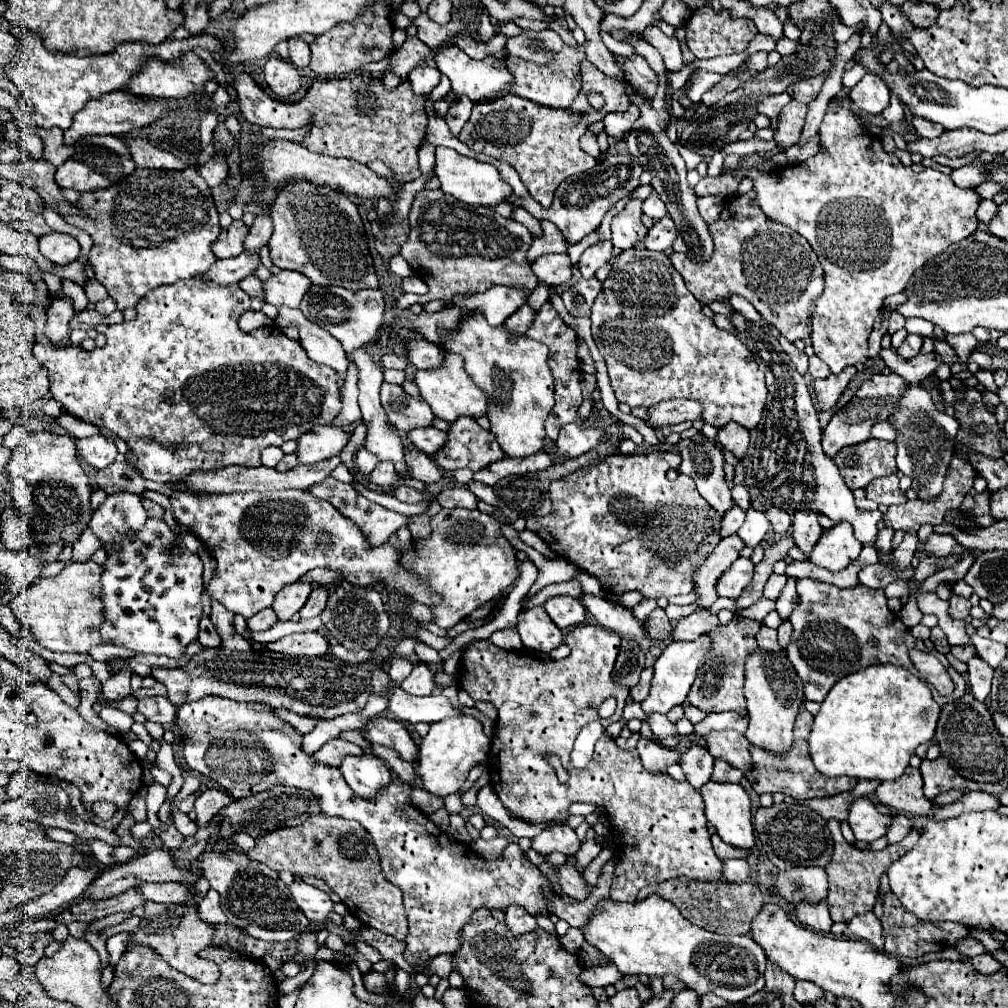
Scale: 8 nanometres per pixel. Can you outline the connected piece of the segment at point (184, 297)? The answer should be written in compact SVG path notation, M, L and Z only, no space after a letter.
M188 278L184 282L176 282L176 284L170 284L170 286L160 286L160 288L144 294L144 298L140 298L140 302L136 304L136 318L132 322L122 322L122 324L108 326L106 346L104 348L94 348L92 352L86 352L86 350L76 348L76 346L56 348L56 346L48 344L48 340L42 336L42 330L44 330L44 324L46 324L46 312L36 302L32 302L30 304L30 314L32 314L32 320L36 322L34 354L42 362L42 366L48 370L50 394L56 402L62 404L62 410L66 414L82 420L82 422L94 424L98 428L106 428L106 430L114 432L118 438L122 438L128 444L130 452L134 452L134 456L136 456L136 470L140 470L140 474L144 474L146 480L174 482L176 478L186 478L186 474L192 474L196 470L210 472L210 470L224 468L224 466L256 468L256 466L260 466L260 450L264 450L266 446L282 446L288 440L296 440L304 432L308 432L312 426L332 424L332 420L342 410L342 402L340 402L336 372L332 368L324 366L324 364L312 362L306 356L306 352L304 352L304 348L300 346L298 340L286 338L280 332L278 326L254 328L252 332L242 332L238 328L238 318L250 309L250 301L250 296L238 284L212 286L212 284L204 284L196 278Z

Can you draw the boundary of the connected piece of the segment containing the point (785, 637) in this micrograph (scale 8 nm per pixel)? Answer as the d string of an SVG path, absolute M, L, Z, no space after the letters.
M786 620L786 622L782 622L780 628L778 628L778 644L780 644L780 648L786 650L786 646L788 646L788 642L790 642L790 634L792 634L792 624Z

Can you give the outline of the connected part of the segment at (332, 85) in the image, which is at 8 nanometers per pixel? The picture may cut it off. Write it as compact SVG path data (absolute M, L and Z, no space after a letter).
M238 74L234 80L234 88L240 96L240 112L250 124L258 126L270 126L270 128L302 128L308 126L310 132L302 140L302 144L318 154L326 156L344 156L358 162L372 162L382 160L394 174L394 180L398 184L412 182L420 176L418 170L418 148L424 142L426 134L426 112L424 102L426 96L418 96L412 92L412 86L408 86L408 80L404 80L398 88L386 90L380 78L374 78L370 74L364 76L348 76L344 80L314 80L312 88L304 96L302 102L296 104L282 104L272 100L248 74Z

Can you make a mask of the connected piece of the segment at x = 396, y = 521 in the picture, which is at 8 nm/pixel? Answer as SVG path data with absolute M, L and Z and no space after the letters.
M326 478L326 480L322 480L322 482L314 484L314 486L310 486L310 490L312 490L312 494L314 494L316 498L330 502L340 514L344 514L348 520L352 520L356 526L360 526L364 538L368 538L368 546L380 546L380 544L388 542L390 536L396 534L396 530L398 530L400 526L406 526L406 524L410 522L410 518L406 518L406 516L402 516L402 514L396 514L396 512L392 512L392 510L386 510L386 508L382 508L382 506L378 506L378 504L366 500L366 498L360 496L350 484L338 482L338 480L334 480L334 478Z

